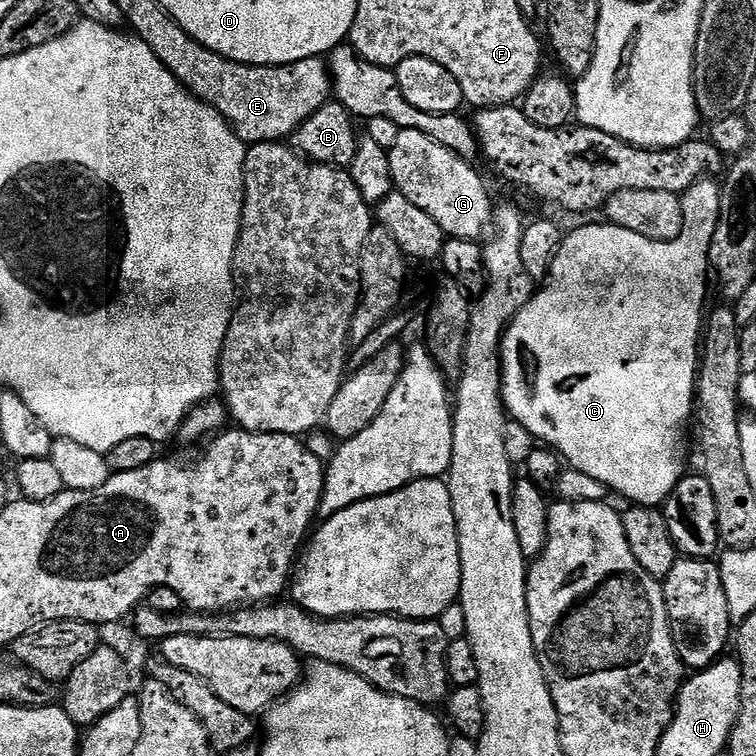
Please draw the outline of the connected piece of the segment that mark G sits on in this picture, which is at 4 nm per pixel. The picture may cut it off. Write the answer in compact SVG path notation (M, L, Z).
M409 128L400 129L394 146L388 149L388 157L393 189L430 214L444 231L445 237L479 241L480 235L493 227L492 196L469 161L434 142L434 138Z

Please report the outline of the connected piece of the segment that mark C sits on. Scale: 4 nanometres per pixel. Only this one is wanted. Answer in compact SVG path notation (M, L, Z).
M705 178L698 185L698 193L700 192L700 220L693 222L685 222L682 230L678 234L678 238L673 240L651 240L650 238L642 238L642 234L634 234L634 230L622 230L622 226L617 224L609 224L601 222L601 224L584 224L581 228L576 228L573 232L569 231L564 237L562 246L558 250L558 254L554 258L552 268L548 272L548 279L543 281L544 288L535 293L529 300L525 308L518 313L504 331L504 336L500 340L500 377L502 378L502 394L504 395L504 406L507 415L511 419L517 420L522 426L526 426L526 430L530 430L530 434L537 441L543 442L547 447L560 453L561 457L566 461L567 467L582 470L582 474L590 474L590 478L598 478L598 482L602 482L613 493L621 492L632 504L647 504L649 506L663 505L664 500L674 490L674 486L678 486L680 479L686 475L684 463L688 460L688 444L684 441L684 431L687 430L687 420L690 421L694 416L694 401L696 398L696 378L698 375L698 361L702 351L702 329L706 324L706 307L704 303L708 300L708 276L710 280L710 269L708 267L708 251L710 250L710 242L714 238L714 230L720 221L720 198L722 195L721 185L716 185L717 181L712 178Z

